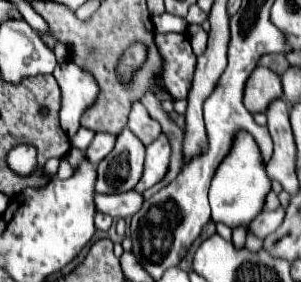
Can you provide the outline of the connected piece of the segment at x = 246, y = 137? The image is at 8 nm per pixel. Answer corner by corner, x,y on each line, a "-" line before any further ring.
237,131
233,145
221,161
221,165
217,167
217,173
209,189
211,219
215,223
221,221
227,227
235,229
239,225
249,225
265,209
265,197
271,193
271,177
267,175
265,167
267,163
261,157
257,141
247,131

